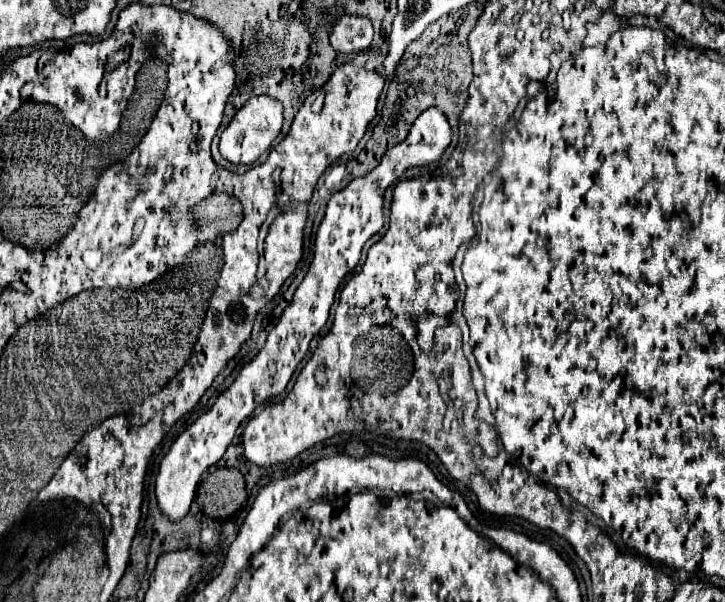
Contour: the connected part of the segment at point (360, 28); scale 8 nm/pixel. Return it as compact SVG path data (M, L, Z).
M345 14L331 30L331 46L341 54L357 54L370 48L374 30L361 16Z

